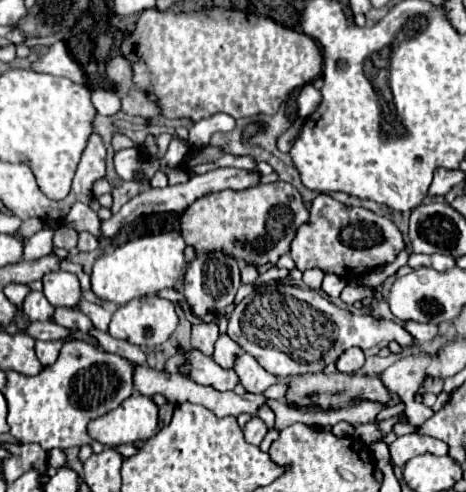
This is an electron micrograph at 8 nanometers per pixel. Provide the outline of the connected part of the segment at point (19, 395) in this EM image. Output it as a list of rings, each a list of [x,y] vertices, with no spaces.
[[[69,340],[63,344],[57,362],[45,366],[37,376],[25,378],[17,372],[7,372],[5,400],[9,404],[9,416],[7,416],[7,424],[11,428],[9,432],[21,444],[37,442],[43,450],[51,448],[65,450],[71,446],[83,446],[87,444],[87,424],[115,410],[123,400],[127,400],[133,394],[133,374],[135,374],[135,364],[131,360],[119,354],[105,352],[99,346],[85,340]]]

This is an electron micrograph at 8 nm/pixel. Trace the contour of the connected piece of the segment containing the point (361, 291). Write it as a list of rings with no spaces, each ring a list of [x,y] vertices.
[[[345,286],[345,290],[341,292],[341,300],[345,302],[345,304],[355,304],[355,302],[359,302],[359,300],[363,300],[363,298],[367,298],[367,296],[371,296],[371,290],[367,290],[367,288],[353,288],[353,286]]]

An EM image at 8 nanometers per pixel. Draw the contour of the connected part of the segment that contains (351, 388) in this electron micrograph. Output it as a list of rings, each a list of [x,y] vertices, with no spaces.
[[[333,372],[333,374],[305,374],[305,376],[291,376],[285,380],[289,384],[287,390],[287,402],[295,402],[299,406],[307,404],[319,404],[321,408],[347,408],[359,400],[373,400],[373,402],[387,402],[391,392],[385,390],[381,384],[379,376],[357,376],[357,374],[343,374],[343,372]]]

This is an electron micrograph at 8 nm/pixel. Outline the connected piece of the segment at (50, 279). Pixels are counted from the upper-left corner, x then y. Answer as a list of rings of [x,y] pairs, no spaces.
[[[47,272],[43,276],[43,294],[53,306],[75,308],[81,298],[79,280],[71,272]]]

